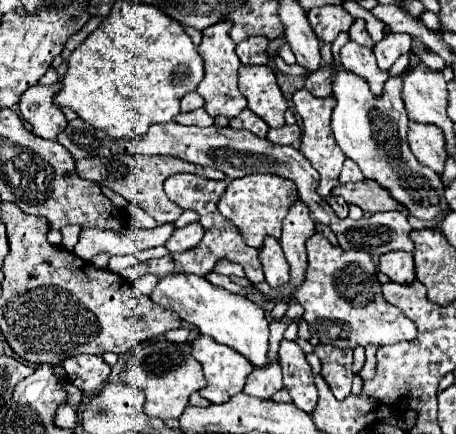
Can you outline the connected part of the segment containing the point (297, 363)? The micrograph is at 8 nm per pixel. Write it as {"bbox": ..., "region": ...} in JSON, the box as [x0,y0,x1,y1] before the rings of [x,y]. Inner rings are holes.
{"bbox":[278,340,316,414],"region":[[[282,340],[278,356],[284,372],[284,388],[292,396],[292,402],[310,414],[316,406],[316,386],[304,352],[296,346],[296,342]]]}

